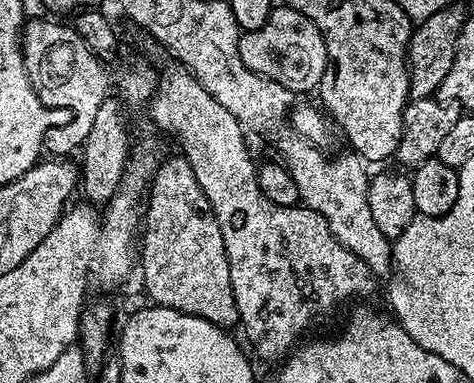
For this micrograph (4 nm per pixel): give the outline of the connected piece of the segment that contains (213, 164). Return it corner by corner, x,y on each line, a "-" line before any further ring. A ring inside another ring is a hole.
170,63
170,66
163,73
160,73
156,81
154,97
150,100
148,106
148,112
150,112
150,117
154,120
156,128
163,129
166,133
171,133
178,140
178,145
182,148
179,149
181,156
188,159
192,171
196,174
196,183
200,183
200,191
204,191
204,195
216,215
216,223
220,223
220,235
224,235
224,251
228,255
228,263
230,264
232,295
236,299
240,329
246,332
246,337
250,340
251,347
258,352
260,360
274,361
273,363
281,362
283,359
289,357
295,346
307,336
305,333
309,329
314,329
317,325
324,324
341,305
346,305
349,301
356,300
357,297
366,297
373,291
376,275
367,267
364,259
352,255
352,251
348,251
348,247
344,247
344,243
340,243
340,239
336,239
336,235
332,235
332,231
328,227
324,215
320,215
316,211
306,208
301,203
297,205
277,205
276,203
272,203
272,199
266,197
265,191
262,190
258,182
258,169
256,168
256,164
254,165
249,151
246,150
247,134
244,132
241,123
234,118
232,111
227,111
225,107
220,107
220,103
216,103
216,99
212,99
212,95
208,95
208,91
204,91
202,84
190,74
189,69
177,63

